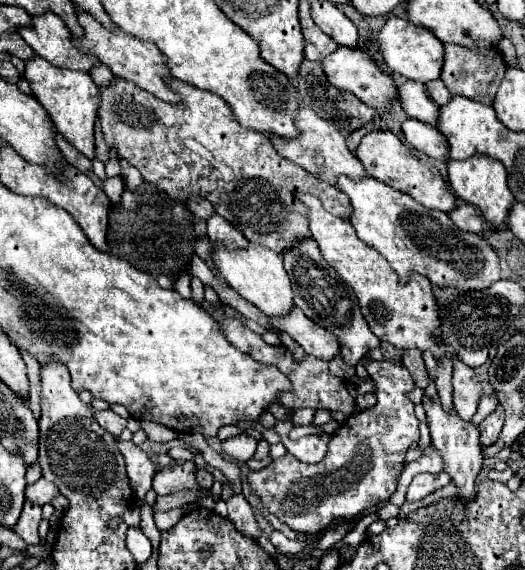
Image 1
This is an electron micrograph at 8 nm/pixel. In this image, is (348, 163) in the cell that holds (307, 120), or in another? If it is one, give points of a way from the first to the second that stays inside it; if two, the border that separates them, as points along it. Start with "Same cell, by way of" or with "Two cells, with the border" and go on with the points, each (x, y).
Same cell, by way of (326, 139), (332, 154)

